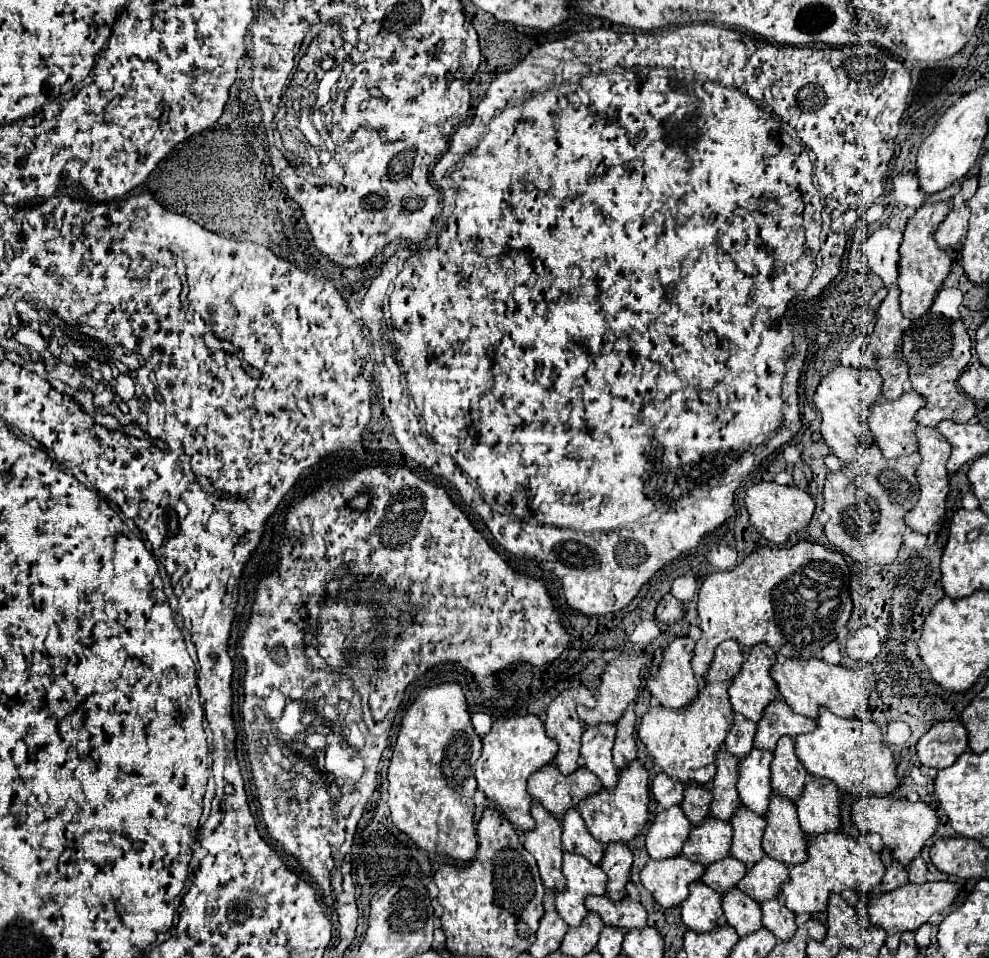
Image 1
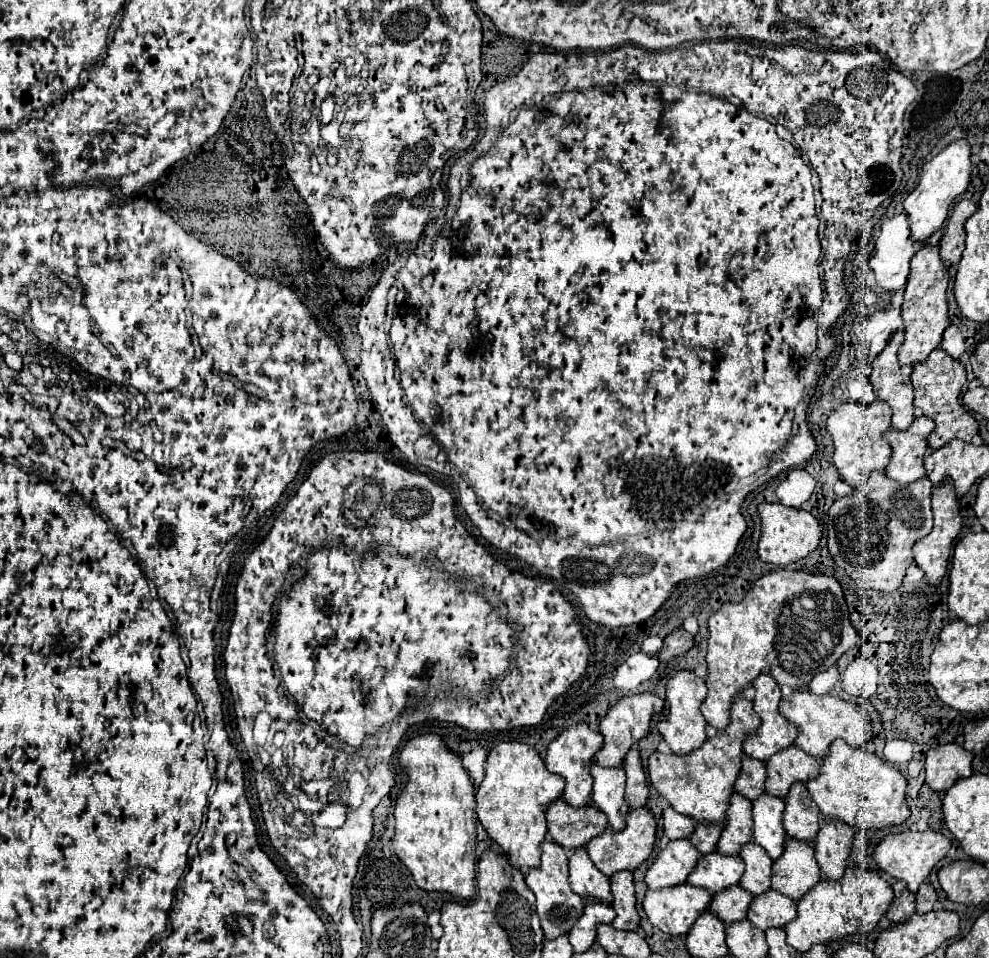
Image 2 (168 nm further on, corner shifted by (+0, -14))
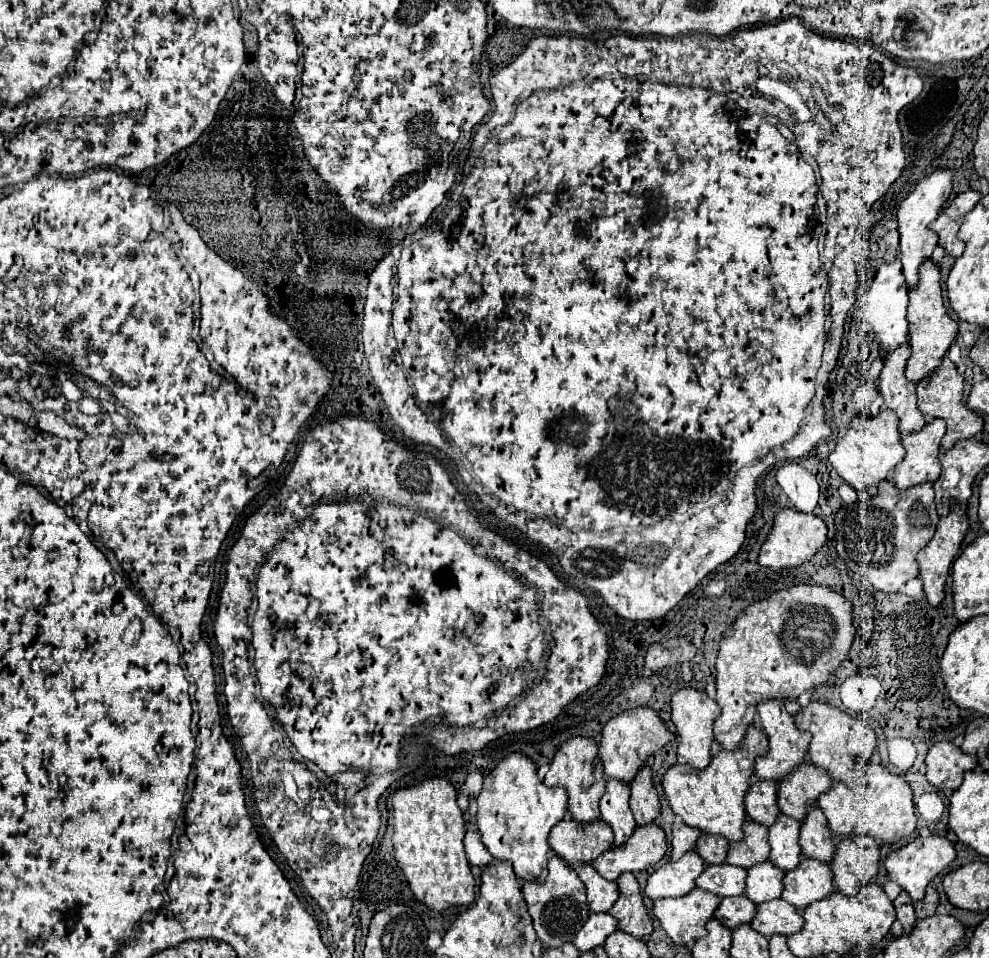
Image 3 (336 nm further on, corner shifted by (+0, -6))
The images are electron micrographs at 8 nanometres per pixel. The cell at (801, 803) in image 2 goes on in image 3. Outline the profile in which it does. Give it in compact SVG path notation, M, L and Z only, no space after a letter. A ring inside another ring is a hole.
M811 807L805 821L801 823L801 849L805 857L831 863L835 855L835 839L829 831L827 819L819 807Z

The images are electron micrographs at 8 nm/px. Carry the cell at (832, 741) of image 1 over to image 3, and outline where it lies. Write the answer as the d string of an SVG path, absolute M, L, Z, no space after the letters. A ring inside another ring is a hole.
M867 765L865 771L867 787L857 791L857 787L845 787L841 783L833 783L833 791L827 791L819 801L819 809L827 817L829 829L837 837L853 837L855 835L869 835L883 843L895 843L913 835L917 829L917 817L913 807L913 793L911 787L897 775L889 773L885 765Z

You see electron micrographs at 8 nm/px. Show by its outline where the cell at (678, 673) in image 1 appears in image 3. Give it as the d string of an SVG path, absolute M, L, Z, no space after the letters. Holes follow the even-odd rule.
M679 689L671 697L671 719L677 729L677 755L685 759L683 763L691 765L693 769L705 769L711 761L711 743L713 743L713 723L721 715L721 707L709 699L705 693L695 689Z

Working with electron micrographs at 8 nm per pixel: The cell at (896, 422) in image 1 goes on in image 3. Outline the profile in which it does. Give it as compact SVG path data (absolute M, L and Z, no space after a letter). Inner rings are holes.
M933 419L927 423L921 431L907 435L903 439L903 447L907 451L905 459L893 469L891 481L897 489L907 489L921 483L933 483L941 475L939 465L939 451L941 451L941 439L945 435L945 421Z

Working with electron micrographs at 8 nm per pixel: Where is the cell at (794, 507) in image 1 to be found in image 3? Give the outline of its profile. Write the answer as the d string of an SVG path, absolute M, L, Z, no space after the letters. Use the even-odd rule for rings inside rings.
M783 509L781 513L777 513L773 529L759 551L759 565L769 567L773 571L799 567L805 561L811 561L825 541L827 541L827 525L817 515L799 513L795 509Z

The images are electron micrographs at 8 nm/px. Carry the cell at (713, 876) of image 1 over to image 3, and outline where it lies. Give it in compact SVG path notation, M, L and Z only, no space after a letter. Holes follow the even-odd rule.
M741 895L741 899L723 899L715 911L715 919L721 921L721 925L727 929L735 929L743 923L751 923L755 909L757 905L751 903L745 895Z

